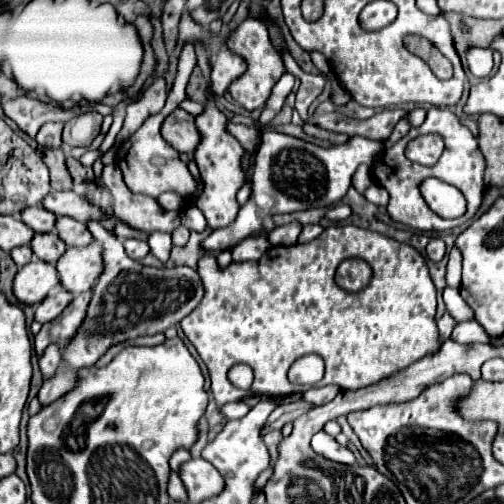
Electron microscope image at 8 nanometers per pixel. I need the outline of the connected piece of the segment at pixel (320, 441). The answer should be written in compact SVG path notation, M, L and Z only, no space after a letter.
M323 430L312 437L311 448L327 460L333 460L333 462L339 462L339 464L355 464L353 452L347 450L345 446L339 446L335 442L335 438L327 436Z

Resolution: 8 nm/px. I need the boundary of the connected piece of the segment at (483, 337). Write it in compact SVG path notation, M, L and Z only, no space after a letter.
M463 322L463 324L457 324L451 336L453 336L453 340L457 340L457 342L461 342L461 344L489 342L489 336L483 332L481 324L477 324L477 322Z

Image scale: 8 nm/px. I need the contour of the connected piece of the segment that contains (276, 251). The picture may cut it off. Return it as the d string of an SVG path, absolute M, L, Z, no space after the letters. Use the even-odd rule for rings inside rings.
M353 225L329 226L329 228L325 228L325 232L323 232L319 238L315 238L315 240L311 240L311 242L307 242L307 244L273 246L259 262L231 262L227 268L221 268L221 266L217 264L217 260L213 258L213 254L203 254L203 256L199 258L199 262L197 262L197 274L201 276L201 280L203 280L203 284L205 284L205 296L203 296L203 300L199 302L199 306L181 322L181 328L183 328L185 336L189 338L189 342L195 346L195 350L199 352L201 360L205 362L205 366L207 366L207 370L209 370L209 376L211 376L211 392L213 392L213 396L215 396L215 400L217 400L219 406L225 404L225 402L243 400L243 398L247 398L247 396L251 396L251 394L269 396L269 398L285 398L285 396L291 396L293 392L307 392L309 386L295 386L295 384L291 384L291 382L287 380L287 370L289 370L289 366L291 366L299 356L305 356L305 354L319 354L319 356L323 358L323 362L325 362L325 376L323 376L323 380L317 384L319 388L321 388L321 386L327 386L327 384L337 384L341 390L359 390L359 388L365 388L365 386L369 386L369 384L379 382L381 378L387 378L387 376L399 372L401 368L409 366L411 362L419 360L423 354L433 352L433 350L439 346L437 326L435 326L435 306L437 306L437 302L435 302L435 286L433 286L433 282L431 282L431 276L429 276L429 268L427 268L427 264L425 264L425 258L423 258L413 246L409 246L409 244L405 244L405 242L397 242L397 240L385 236L385 234L377 234L377 232L373 232L373 230L363 230L363 228ZM347 258L361 258L361 260L369 262L369 266L371 266L371 270L373 270L371 282L369 282L363 290L359 290L359 292L341 290L341 288L335 284L335 280L333 280L337 266L339 266L343 260L347 260ZM237 362L245 362L245 364L249 364L249 366L253 368L255 380L253 380L253 384L251 384L249 390L239 390L239 388L231 386L231 382L227 380L227 370L229 370L233 364L237 364Z

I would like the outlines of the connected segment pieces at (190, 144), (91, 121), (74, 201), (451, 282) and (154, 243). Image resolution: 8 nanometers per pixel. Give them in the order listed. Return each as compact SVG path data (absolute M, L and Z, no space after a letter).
M173 110L163 126L161 136L177 150L177 152L193 152L199 144L199 132L195 128L195 118L185 110Z
M85 112L69 122L63 128L63 142L69 146L89 146L95 136L101 132L103 116L99 112Z
M67 190L67 192L49 192L41 206L57 216L69 216L69 218L75 218L79 222L87 222L89 218L93 220L99 220L103 216L103 212L89 204L87 200L83 200L79 194L75 194L73 190Z
M453 246L447 262L447 286L459 288L459 284L461 284L461 252L457 246Z
M153 232L147 240L149 248L153 250L153 254L165 264L169 260L171 252L171 234L161 234L161 232Z

